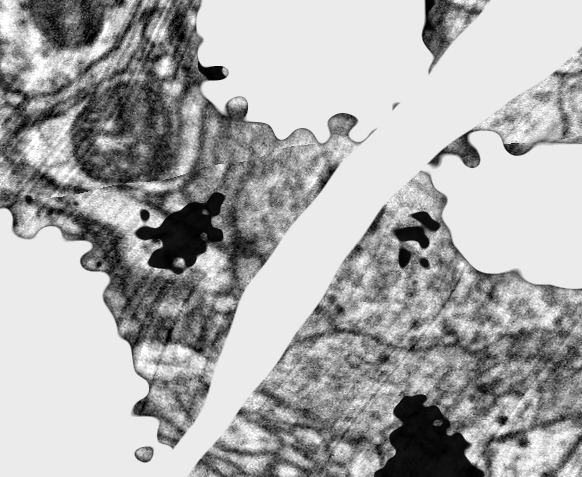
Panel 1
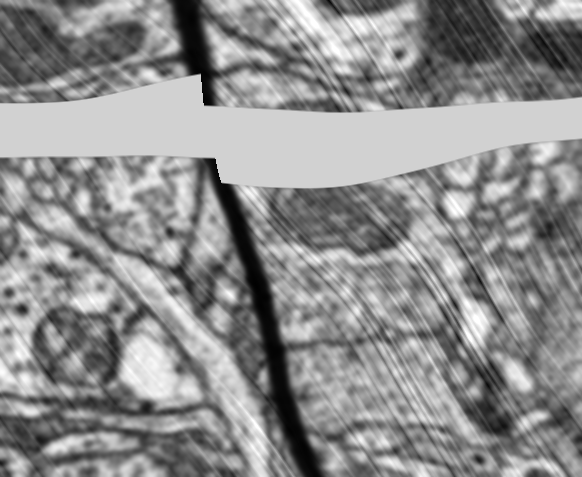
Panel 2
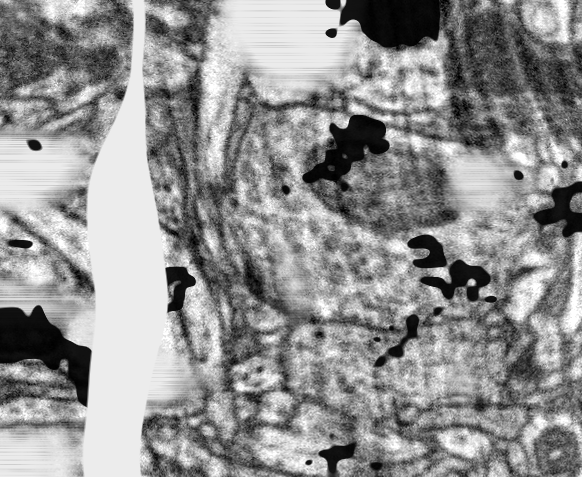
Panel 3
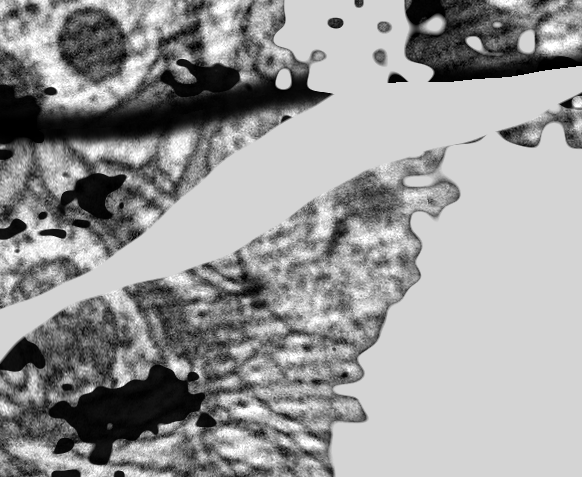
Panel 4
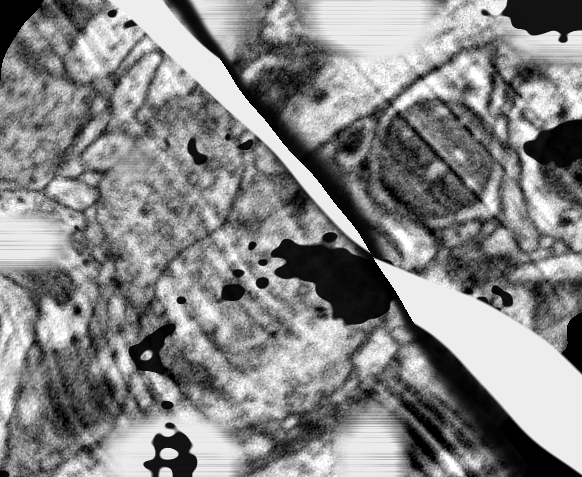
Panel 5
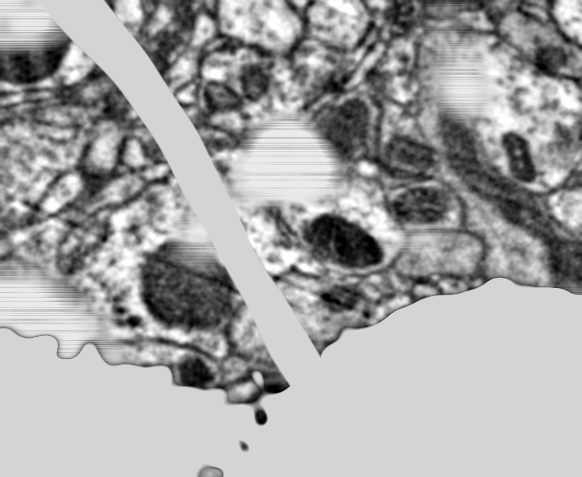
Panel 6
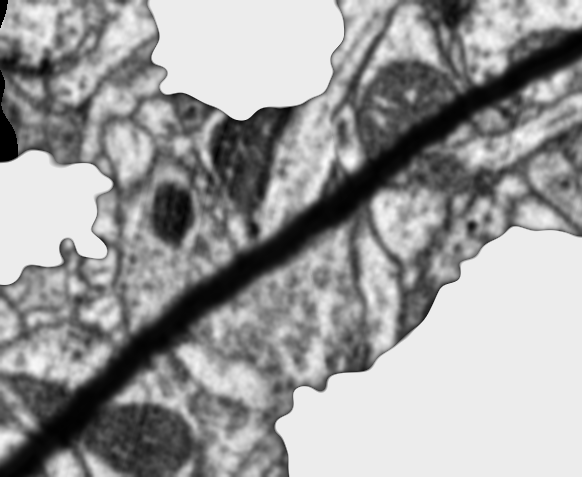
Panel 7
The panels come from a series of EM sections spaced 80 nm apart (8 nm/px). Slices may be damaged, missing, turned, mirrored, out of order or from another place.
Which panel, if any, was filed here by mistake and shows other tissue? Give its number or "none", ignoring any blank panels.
6

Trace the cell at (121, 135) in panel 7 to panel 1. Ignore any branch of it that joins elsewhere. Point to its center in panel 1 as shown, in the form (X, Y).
(235, 433)

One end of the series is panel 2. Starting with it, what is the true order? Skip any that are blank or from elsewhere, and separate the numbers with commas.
2, 3, 4, 1, 5, 7

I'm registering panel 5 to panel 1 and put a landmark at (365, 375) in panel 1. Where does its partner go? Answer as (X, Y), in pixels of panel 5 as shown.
(162, 221)

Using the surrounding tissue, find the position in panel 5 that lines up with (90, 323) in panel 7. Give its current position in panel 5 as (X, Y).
(65, 201)

